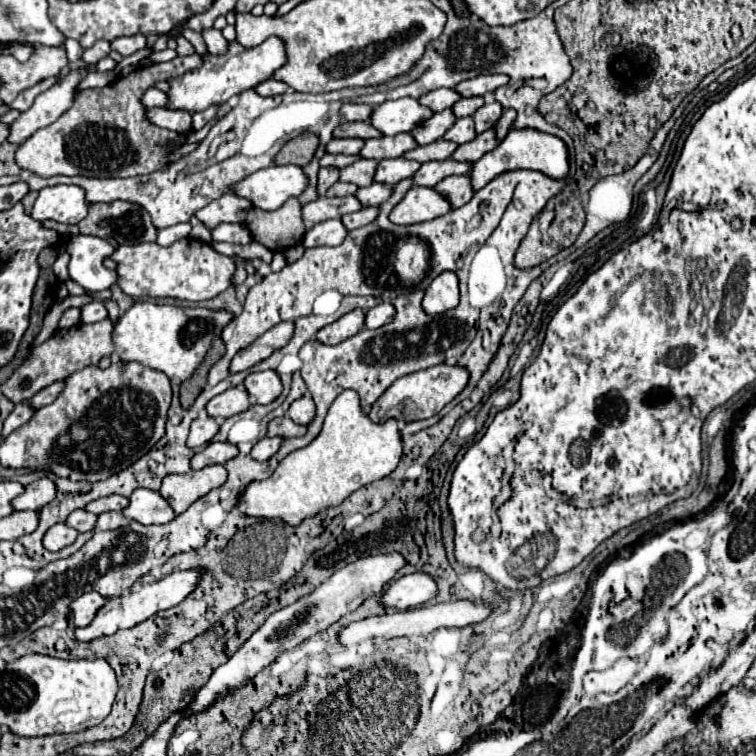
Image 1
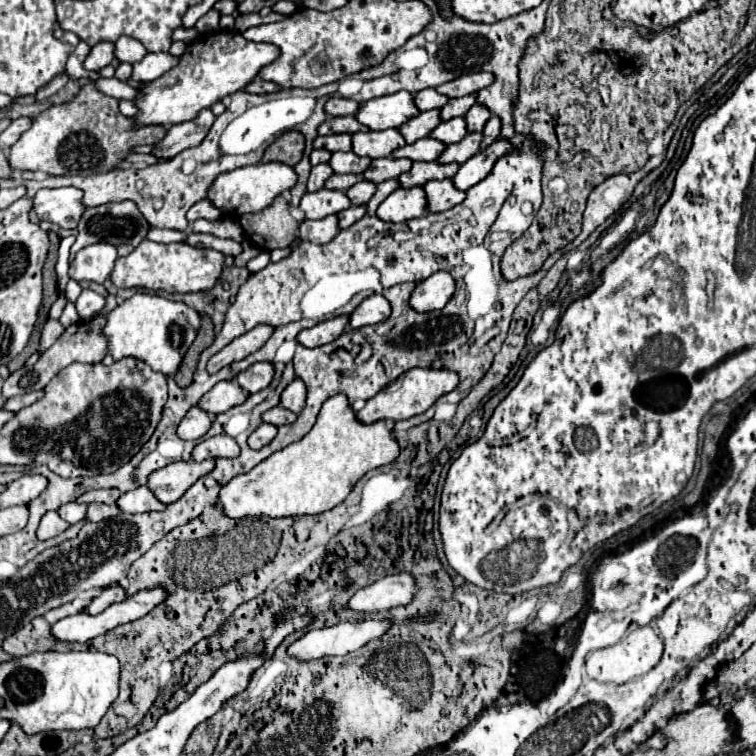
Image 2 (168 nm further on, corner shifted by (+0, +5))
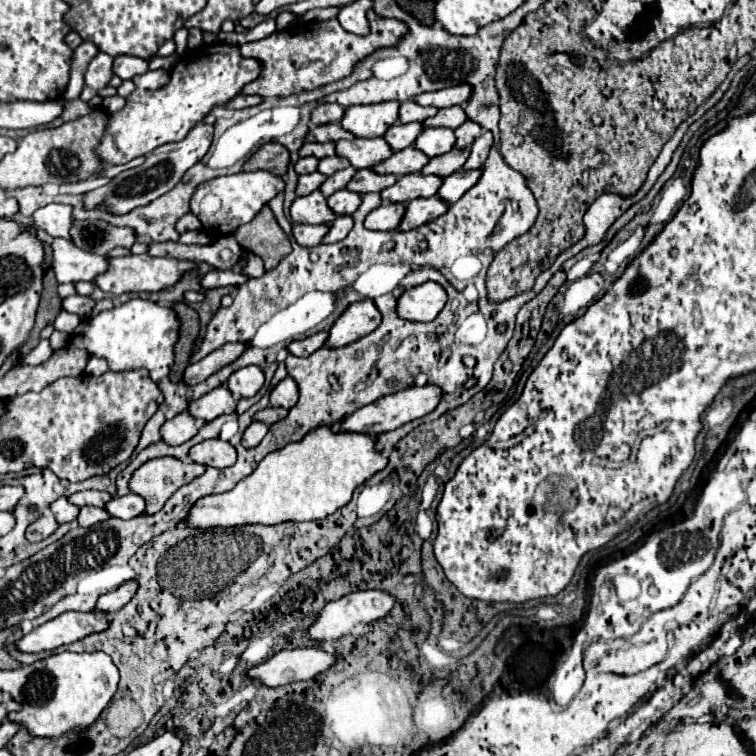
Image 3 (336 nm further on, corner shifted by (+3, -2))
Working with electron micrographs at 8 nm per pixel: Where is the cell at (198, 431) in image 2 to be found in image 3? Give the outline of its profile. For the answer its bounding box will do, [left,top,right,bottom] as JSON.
[160,410,200,446]

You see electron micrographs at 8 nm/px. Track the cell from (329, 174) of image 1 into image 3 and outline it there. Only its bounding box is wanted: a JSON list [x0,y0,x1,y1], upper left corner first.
[296,172,326,196]

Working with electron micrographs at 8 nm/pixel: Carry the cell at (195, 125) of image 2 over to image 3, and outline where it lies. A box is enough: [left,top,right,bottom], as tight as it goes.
[84,122,214,214]

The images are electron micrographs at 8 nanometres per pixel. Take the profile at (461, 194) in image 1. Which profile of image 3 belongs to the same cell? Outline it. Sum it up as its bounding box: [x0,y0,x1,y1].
[400,196,448,230]

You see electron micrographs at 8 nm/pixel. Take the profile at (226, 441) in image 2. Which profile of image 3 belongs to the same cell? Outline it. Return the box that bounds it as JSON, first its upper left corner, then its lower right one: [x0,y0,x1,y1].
[190,438,236,468]

